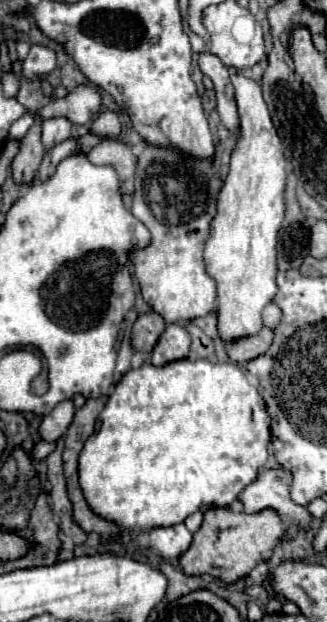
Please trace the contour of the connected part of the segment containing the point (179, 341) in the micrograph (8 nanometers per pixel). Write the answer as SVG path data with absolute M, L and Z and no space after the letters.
M170 323L150 353L152 365L162 365L162 363L170 363L174 359L184 359L184 357L188 357L188 349L190 349L188 331L178 323Z

